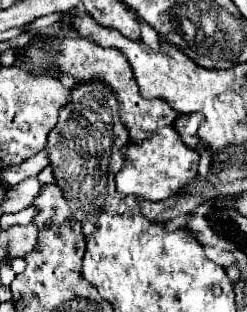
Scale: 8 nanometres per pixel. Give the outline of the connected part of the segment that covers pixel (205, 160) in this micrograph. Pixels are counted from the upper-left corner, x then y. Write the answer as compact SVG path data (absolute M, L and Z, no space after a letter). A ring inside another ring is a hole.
M200 147L200 161L198 165L198 176L201 178L205 178L207 173L209 173L209 167L211 164L211 157L206 148Z

